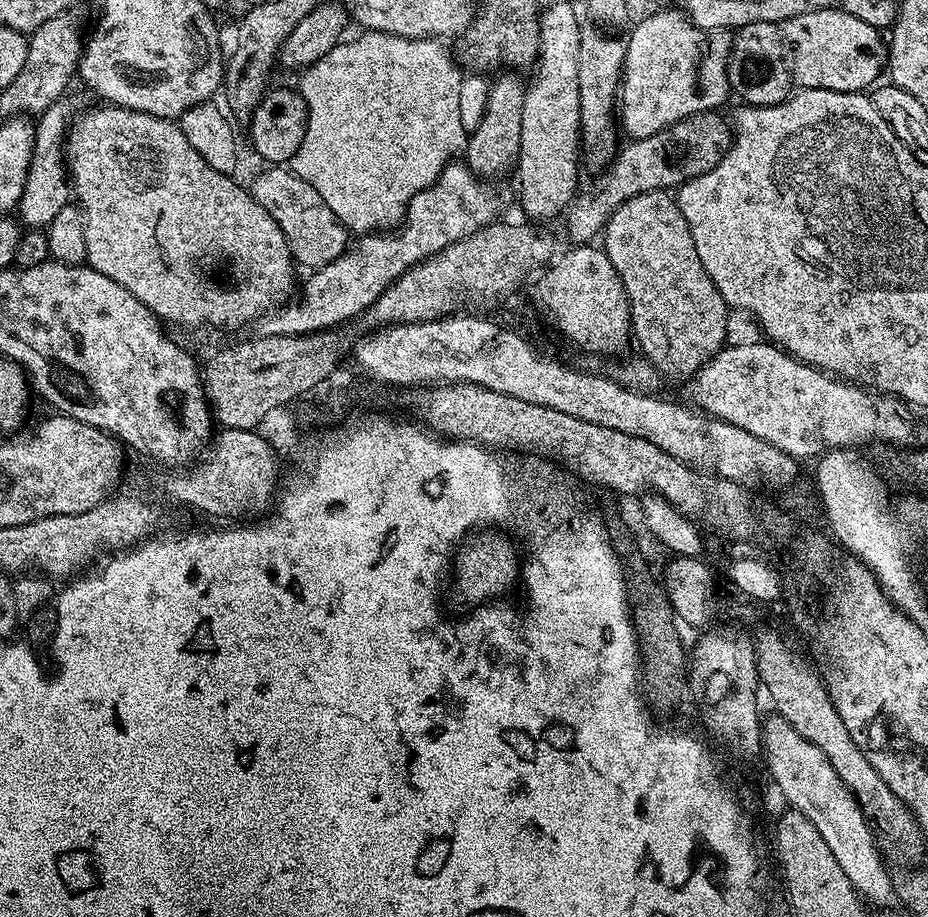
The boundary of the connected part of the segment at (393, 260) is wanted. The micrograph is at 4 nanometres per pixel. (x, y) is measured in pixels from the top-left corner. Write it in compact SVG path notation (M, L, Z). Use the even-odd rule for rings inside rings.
M450 162L442 170L442 174L426 190L414 194L414 198L408 203L408 209L404 215L403 224L395 230L381 230L379 232L369 232L353 239L344 253L334 262L326 266L315 269L312 276L304 284L304 293L300 300L289 299L280 305L279 308L272 309L271 312L264 313L259 320L255 321L254 330L256 336L305 336L307 332L323 332L335 329L335 324L344 324L347 320L352 320L355 316L363 317L367 313L368 307L394 283L406 270L410 270L415 264L429 260L431 256L438 255L446 246L482 230L488 224L497 219L500 212L500 204L496 201L496 196L487 188L489 186L481 177L471 172L467 163Z

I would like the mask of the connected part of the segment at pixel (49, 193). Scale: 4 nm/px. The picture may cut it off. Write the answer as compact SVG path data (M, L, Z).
M61 98L47 110L39 113L35 121L36 137L34 154L30 158L30 170L26 174L26 186L22 190L18 220L21 225L32 230L44 230L70 202L70 177L66 171L66 137L73 119L72 108L67 99Z

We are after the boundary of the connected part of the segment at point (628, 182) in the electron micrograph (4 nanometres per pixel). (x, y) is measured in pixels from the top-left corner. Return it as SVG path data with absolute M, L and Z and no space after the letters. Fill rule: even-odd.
M651 136L650 138L633 140L619 149L613 162L607 167L608 173L593 186L589 192L581 191L576 199L568 205L566 215L563 217L564 228L568 231L568 244L572 246L584 246L603 233L612 212L622 206L630 198L649 190L672 190L684 182L680 178L680 172L672 172L675 161L664 160L657 162L656 151L662 151L666 144L663 137Z

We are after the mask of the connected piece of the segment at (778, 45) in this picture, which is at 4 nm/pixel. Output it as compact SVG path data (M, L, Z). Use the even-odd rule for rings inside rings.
M840 6L819 8L778 22L747 24L735 33L732 50L728 53L729 89L735 95L737 92L748 106L781 104L801 88L864 92L881 79L880 72L882 76L888 63L888 46L885 37L880 36L883 36L881 29L870 26L870 22L862 22L862 18L854 18L854 14Z

